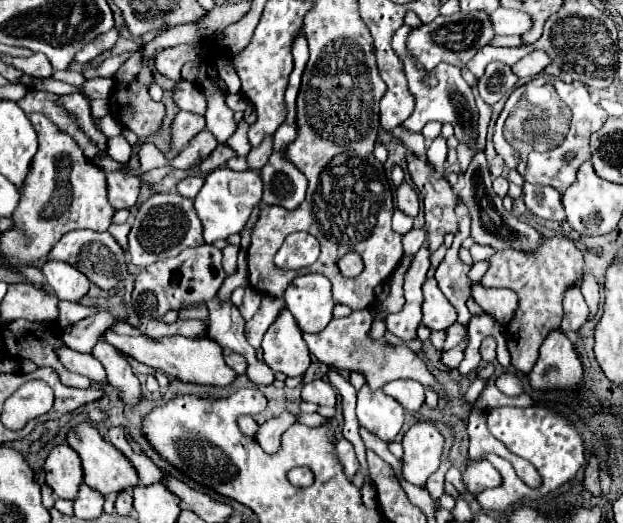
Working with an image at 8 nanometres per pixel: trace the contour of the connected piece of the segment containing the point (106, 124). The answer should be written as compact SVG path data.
M107 114L107 116L103 116L103 118L93 118L93 124L95 124L95 128L101 130L107 138L121 134L121 122L119 122L115 116L111 116L111 114Z

